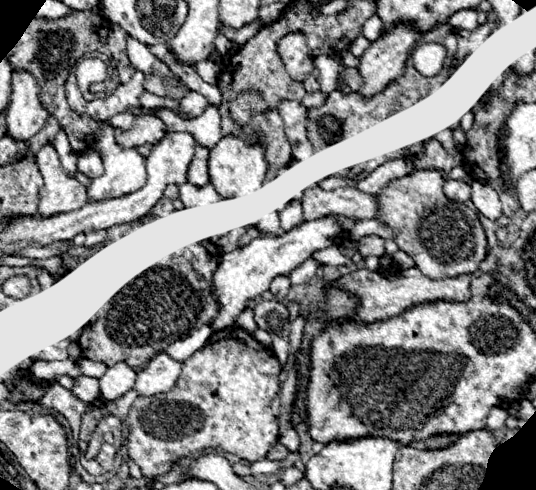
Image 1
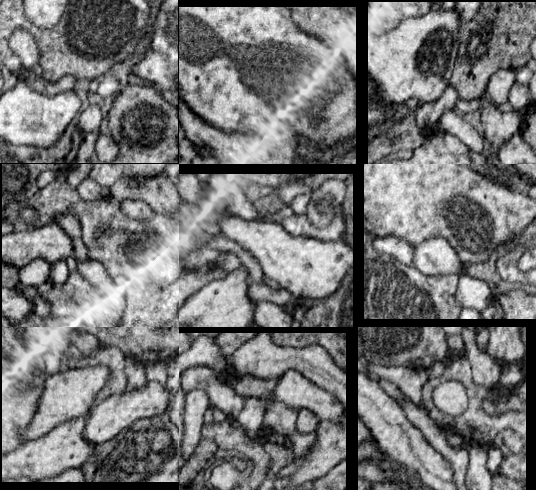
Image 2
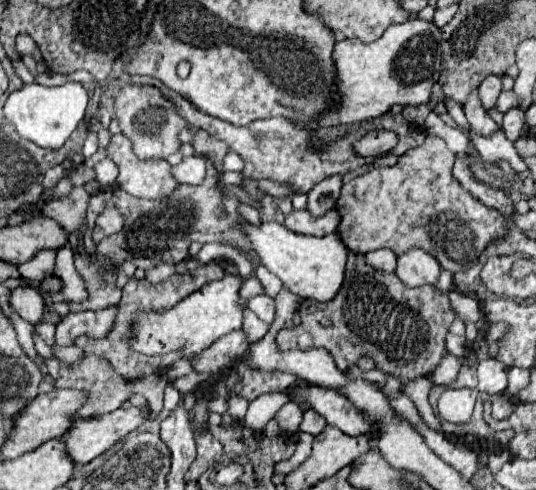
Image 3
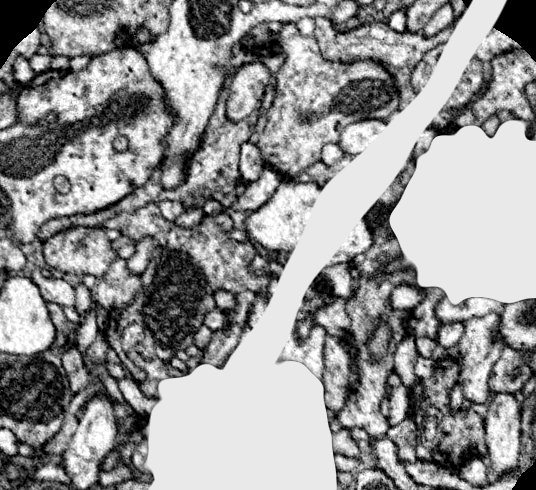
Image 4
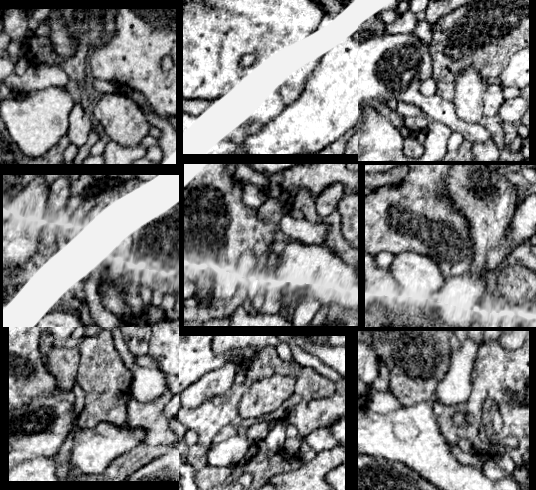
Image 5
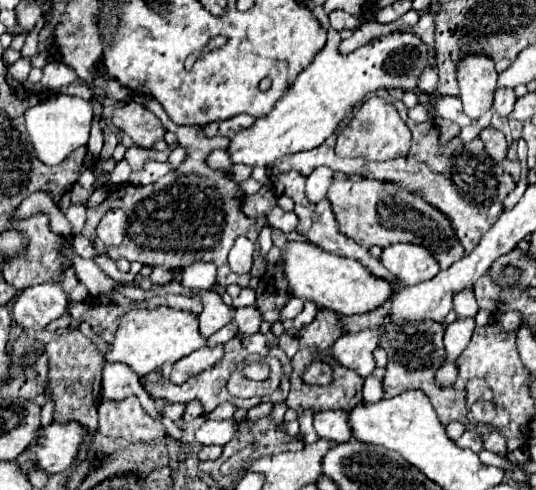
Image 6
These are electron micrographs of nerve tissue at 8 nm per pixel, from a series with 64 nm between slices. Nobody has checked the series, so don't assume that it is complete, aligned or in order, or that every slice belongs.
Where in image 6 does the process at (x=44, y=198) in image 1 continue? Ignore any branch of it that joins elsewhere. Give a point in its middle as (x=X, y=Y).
(x=286, y=473)

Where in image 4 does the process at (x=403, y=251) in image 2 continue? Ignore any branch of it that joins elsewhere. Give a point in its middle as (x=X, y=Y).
(x=332, y=153)

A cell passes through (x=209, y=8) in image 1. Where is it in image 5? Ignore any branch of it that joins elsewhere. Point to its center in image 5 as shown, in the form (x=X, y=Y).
(x=94, y=449)

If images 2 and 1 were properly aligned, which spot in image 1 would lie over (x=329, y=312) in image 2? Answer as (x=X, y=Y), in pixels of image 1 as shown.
(x=190, y=270)

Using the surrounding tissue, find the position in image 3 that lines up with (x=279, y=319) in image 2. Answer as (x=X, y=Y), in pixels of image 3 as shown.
(x=278, y=315)

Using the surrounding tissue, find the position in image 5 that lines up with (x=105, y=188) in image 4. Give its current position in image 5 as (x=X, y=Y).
(x=196, y=79)

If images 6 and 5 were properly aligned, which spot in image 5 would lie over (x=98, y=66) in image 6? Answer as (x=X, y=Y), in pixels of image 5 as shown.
(x=80, y=64)

